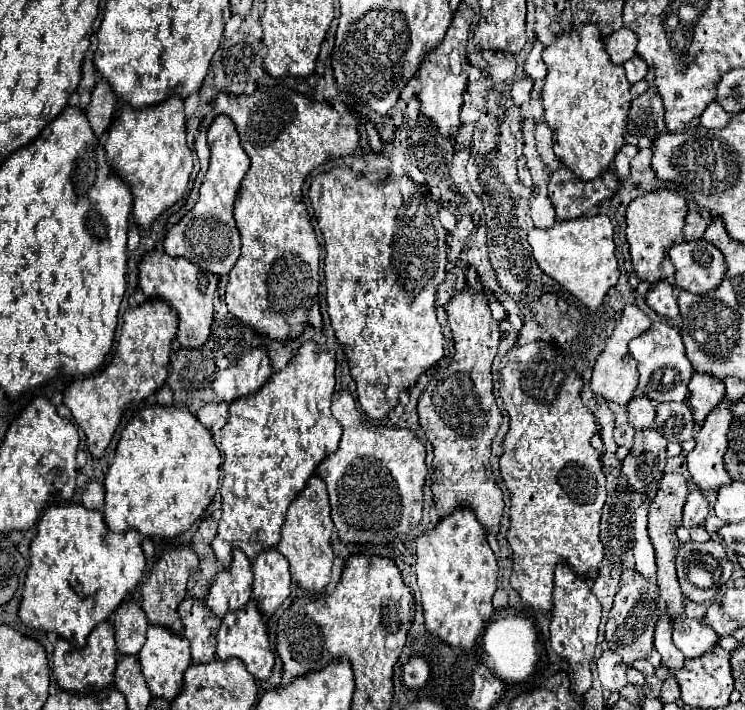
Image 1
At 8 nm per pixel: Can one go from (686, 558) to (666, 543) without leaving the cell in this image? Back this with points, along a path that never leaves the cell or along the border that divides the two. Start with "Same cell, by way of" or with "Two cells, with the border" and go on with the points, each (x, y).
Two cells, with the border (681, 542), (679, 552), (675, 557), (675, 565), (677, 577), (680, 583), (680, 588), (684, 596)

